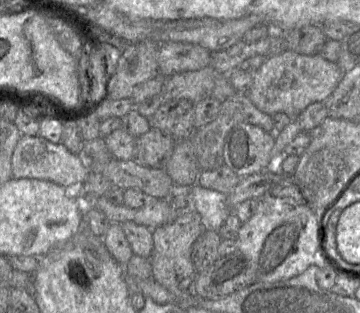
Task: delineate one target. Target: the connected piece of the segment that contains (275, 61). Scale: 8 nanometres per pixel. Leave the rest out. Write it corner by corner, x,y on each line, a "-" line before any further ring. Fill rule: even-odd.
287,49
269,56
253,72
248,96
259,110
269,115
282,112
297,117
310,104
325,101
337,87
343,73
336,62
328,61
320,54
304,55

